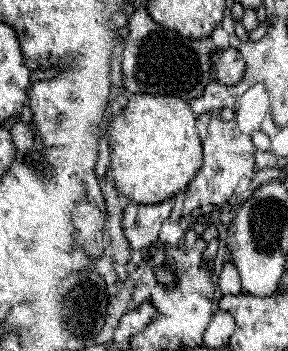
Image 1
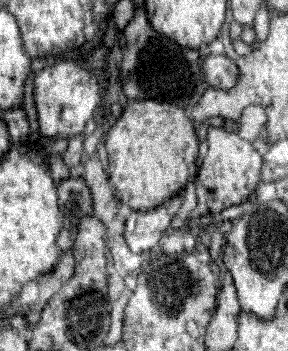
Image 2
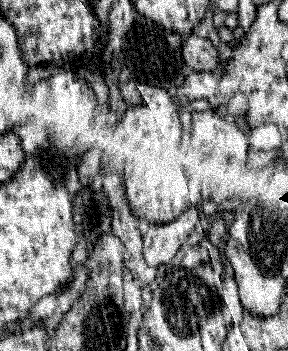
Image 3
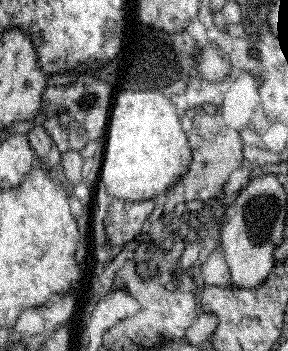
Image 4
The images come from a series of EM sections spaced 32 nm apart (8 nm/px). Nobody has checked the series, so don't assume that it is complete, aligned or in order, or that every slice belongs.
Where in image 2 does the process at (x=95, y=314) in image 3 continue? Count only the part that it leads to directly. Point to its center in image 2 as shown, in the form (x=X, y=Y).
(x=76, y=321)

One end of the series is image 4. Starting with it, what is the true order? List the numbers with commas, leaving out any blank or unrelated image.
4, 1, 2, 3

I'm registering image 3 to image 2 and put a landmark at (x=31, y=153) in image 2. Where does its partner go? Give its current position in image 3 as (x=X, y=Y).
(x=47, y=169)

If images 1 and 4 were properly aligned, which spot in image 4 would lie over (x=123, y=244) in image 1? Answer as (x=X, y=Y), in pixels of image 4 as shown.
(x=105, y=238)

